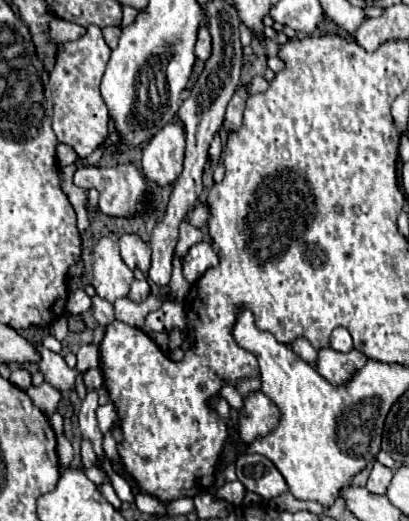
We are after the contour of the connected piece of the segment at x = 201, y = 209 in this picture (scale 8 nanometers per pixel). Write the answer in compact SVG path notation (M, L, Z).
M198 204L198 206L194 208L194 212L190 214L190 218L188 218L188 222L190 222L192 226L196 226L196 228L206 226L206 220L208 220L208 206L206 206L206 204Z

